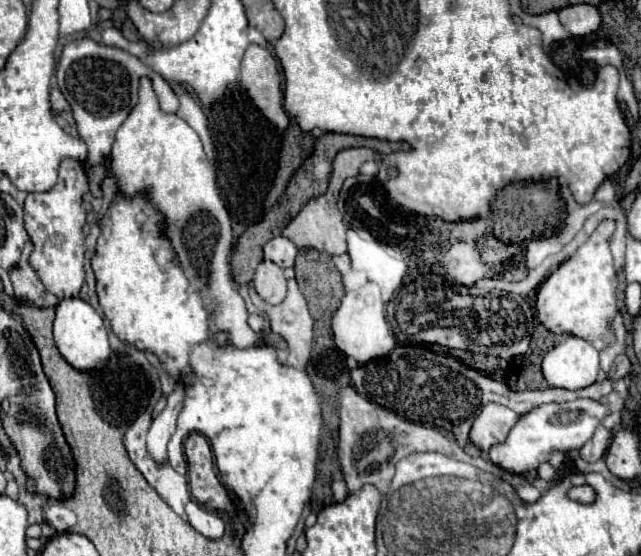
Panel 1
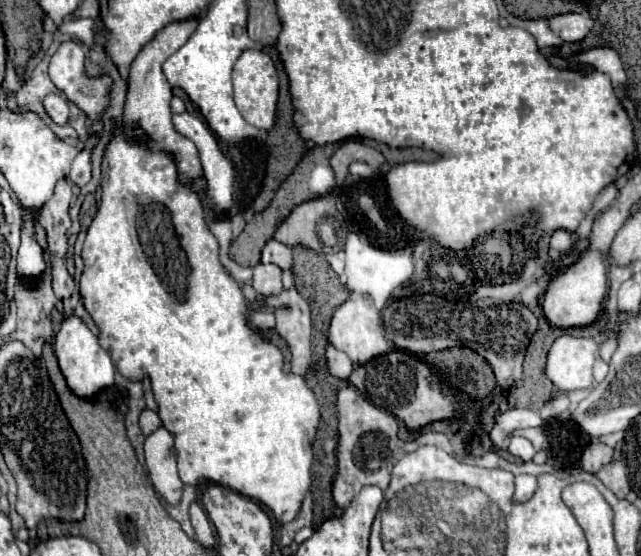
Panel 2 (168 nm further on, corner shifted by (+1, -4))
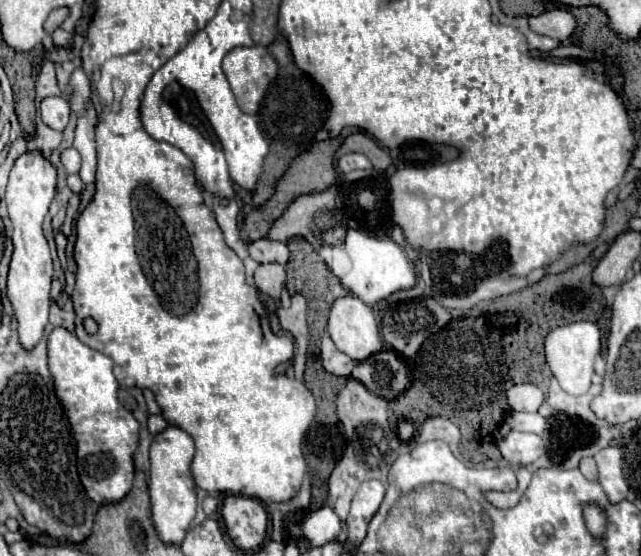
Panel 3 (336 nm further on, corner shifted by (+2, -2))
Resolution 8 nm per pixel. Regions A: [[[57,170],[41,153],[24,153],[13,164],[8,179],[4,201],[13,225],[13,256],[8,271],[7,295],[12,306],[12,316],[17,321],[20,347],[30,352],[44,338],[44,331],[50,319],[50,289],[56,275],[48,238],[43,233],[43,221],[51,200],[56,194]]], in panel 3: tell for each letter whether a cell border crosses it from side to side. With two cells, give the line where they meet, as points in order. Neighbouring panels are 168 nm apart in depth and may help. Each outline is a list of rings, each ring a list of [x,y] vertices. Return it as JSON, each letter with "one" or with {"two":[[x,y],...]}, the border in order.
{"A":"one"}

